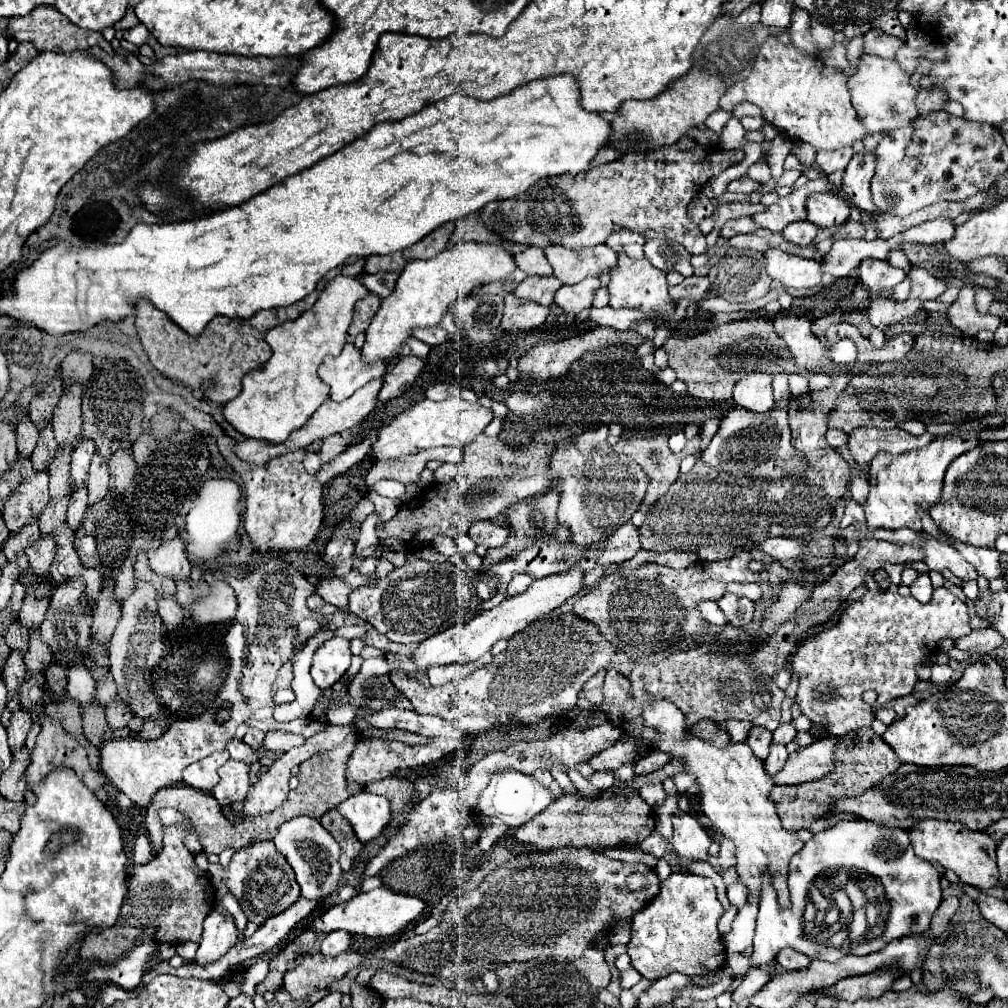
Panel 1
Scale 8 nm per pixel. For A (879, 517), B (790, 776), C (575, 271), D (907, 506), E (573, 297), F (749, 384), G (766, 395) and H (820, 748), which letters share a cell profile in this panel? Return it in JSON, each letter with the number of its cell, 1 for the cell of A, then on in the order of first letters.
{"A":1,"B":2,"C":3,"D":1,"E":4,"F":5,"G":5,"H":2}

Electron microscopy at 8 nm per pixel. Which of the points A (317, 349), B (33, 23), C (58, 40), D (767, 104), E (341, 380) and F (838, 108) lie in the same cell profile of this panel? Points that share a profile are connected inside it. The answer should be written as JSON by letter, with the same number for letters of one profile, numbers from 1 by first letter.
{"A":1,"B":2,"C":2,"D":3,"E":4,"F":3}

